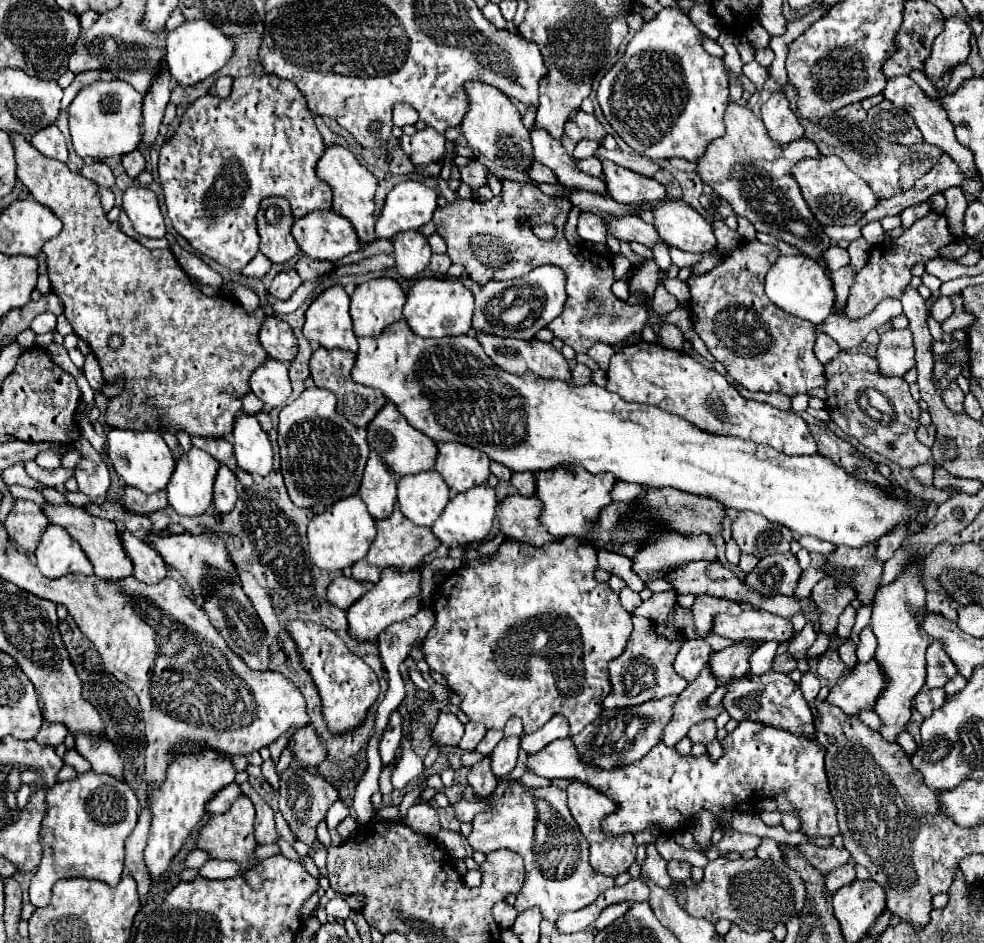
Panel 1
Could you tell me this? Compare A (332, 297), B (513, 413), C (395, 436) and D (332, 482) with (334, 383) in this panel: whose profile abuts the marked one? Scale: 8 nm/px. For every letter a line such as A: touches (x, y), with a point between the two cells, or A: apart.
A: touches (337, 348)
B: touches (363, 384)
C: touches (376, 414)
D: touches (337, 408)

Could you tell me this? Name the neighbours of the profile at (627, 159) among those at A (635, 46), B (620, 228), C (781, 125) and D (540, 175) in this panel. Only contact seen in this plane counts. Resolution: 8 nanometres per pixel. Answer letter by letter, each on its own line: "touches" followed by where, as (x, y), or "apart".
A: touches (645, 156)
B: apart
C: apart
D: apart

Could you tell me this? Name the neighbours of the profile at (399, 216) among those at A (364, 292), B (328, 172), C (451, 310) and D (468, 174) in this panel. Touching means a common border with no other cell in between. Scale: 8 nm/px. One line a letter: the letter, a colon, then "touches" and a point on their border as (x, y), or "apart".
A: apart
B: touches (375, 228)
C: apart
D: apart

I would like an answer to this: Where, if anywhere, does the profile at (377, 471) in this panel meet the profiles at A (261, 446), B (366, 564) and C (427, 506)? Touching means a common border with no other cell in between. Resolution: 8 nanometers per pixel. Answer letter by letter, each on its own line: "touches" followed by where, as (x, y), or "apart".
A: apart
B: touches (387, 516)
C: touches (396, 490)

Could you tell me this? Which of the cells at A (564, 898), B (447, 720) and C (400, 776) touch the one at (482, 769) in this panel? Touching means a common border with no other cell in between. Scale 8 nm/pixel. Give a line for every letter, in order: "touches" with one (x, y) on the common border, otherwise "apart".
A: touches (492, 791)
B: apart
C: apart

